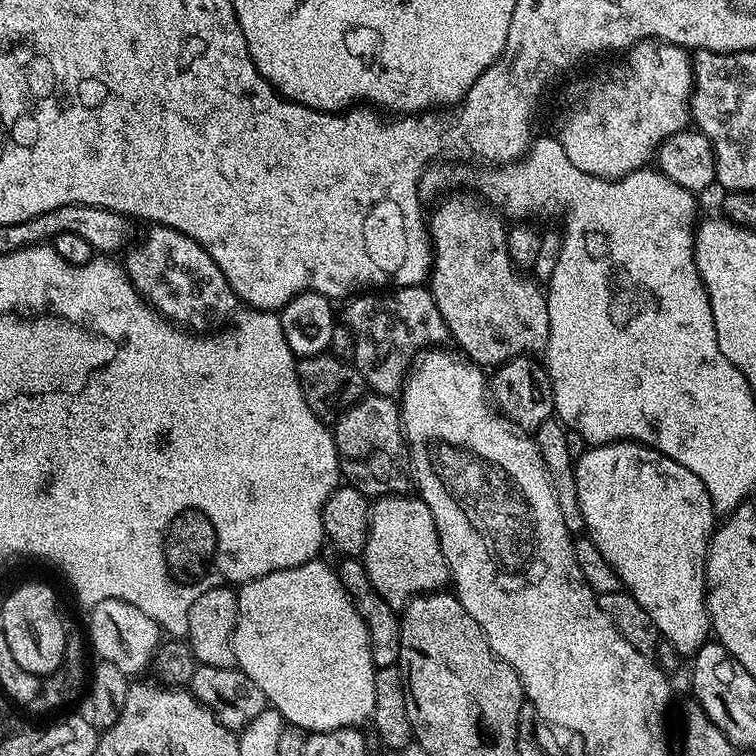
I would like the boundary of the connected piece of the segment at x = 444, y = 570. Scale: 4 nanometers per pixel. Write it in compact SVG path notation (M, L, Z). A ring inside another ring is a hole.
M397 494L394 496L379 497L371 505L370 508L370 527L368 530L368 541L362 553L362 559L366 566L366 574L370 574L370 582L374 586L374 590L378 590L378 594L382 594L382 598L386 598L386 602L394 609L403 609L404 605L412 599L413 596L422 596L426 592L439 592L449 583L450 573L448 571L448 563L442 554L442 546L440 545L440 535L434 526L434 514L430 514L430 506L425 500L421 500L416 494Z

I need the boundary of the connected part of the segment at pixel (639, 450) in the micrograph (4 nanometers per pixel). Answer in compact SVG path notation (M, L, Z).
M617 442L589 447L575 461L575 472L580 514L584 520L587 539L592 540L594 546L598 546L602 558L606 558L606 562L610 562L610 566L614 566L621 585L636 599L638 606L642 606L646 610L646 614L650 614L650 618L654 622L654 626L660 631L661 637L667 643L669 640L682 655L688 656L687 658L695 657L698 649L706 643L710 636L710 621L706 603L706 565L708 562L708 543L712 541L712 533L714 531L714 523L712 524L714 509L712 499L702 482L702 478L698 478L698 474L694 474L686 466L674 462L674 458L662 454L658 449L651 448L648 444L639 442Z

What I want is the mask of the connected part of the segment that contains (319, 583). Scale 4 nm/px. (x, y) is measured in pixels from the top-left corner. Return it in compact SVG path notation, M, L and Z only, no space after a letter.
M323 559L308 560L305 564L299 564L293 568L277 568L262 578L254 578L248 584L239 585L236 592L236 629L234 630L234 654L236 655L236 667L259 686L265 701L271 707L277 708L291 727L303 728L305 733L329 732L335 728L360 728L367 725L372 719L374 710L374 678L376 677L376 665L372 662L372 647L366 630L366 622L358 614L358 610L352 604L348 591L342 586L337 569L328 564L323 564Z

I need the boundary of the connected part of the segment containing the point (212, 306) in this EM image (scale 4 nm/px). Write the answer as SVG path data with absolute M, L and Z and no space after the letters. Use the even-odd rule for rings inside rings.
M152 224L149 229L148 237L137 239L127 249L128 257L122 260L122 267L137 292L161 316L177 326L189 326L199 320L220 320L228 315L231 317L237 311L236 291L206 249L194 242L194 238L164 224Z

